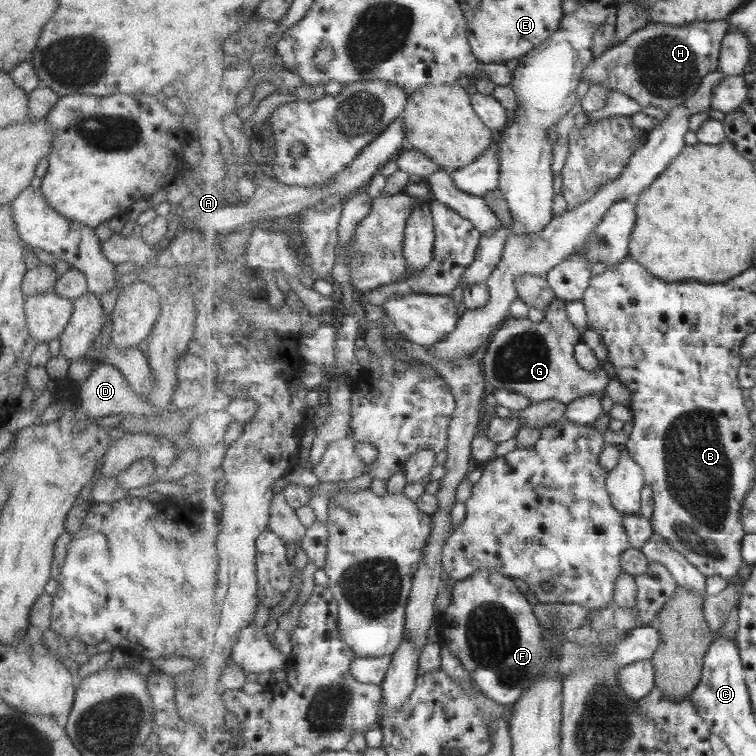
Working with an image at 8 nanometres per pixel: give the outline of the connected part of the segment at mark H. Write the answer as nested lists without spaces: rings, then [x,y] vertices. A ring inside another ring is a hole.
[[[729,19],[721,21],[697,22],[689,25],[669,25],[649,23],[629,39],[621,44],[605,51],[599,59],[595,59],[584,70],[582,82],[589,85],[607,86],[609,90],[623,92],[625,96],[631,96],[643,107],[658,107],[665,114],[669,114],[673,108],[687,103],[689,98],[702,86],[703,79],[713,72],[720,70],[720,52],[723,48],[725,35],[730,32]]]

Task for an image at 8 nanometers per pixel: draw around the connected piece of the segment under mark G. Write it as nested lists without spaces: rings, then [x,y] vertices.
[[[555,300],[547,310],[544,318],[538,322],[533,322],[529,318],[516,319],[512,317],[500,324],[501,330],[493,334],[486,353],[481,357],[484,375],[489,384],[492,384],[496,389],[507,389],[527,396],[531,405],[547,400],[558,400],[568,405],[570,402],[584,396],[603,393],[603,390],[609,384],[610,376],[602,367],[589,371],[579,364],[576,357],[576,346],[583,343],[581,331],[575,328],[573,322],[569,321],[565,304],[565,301]]]

